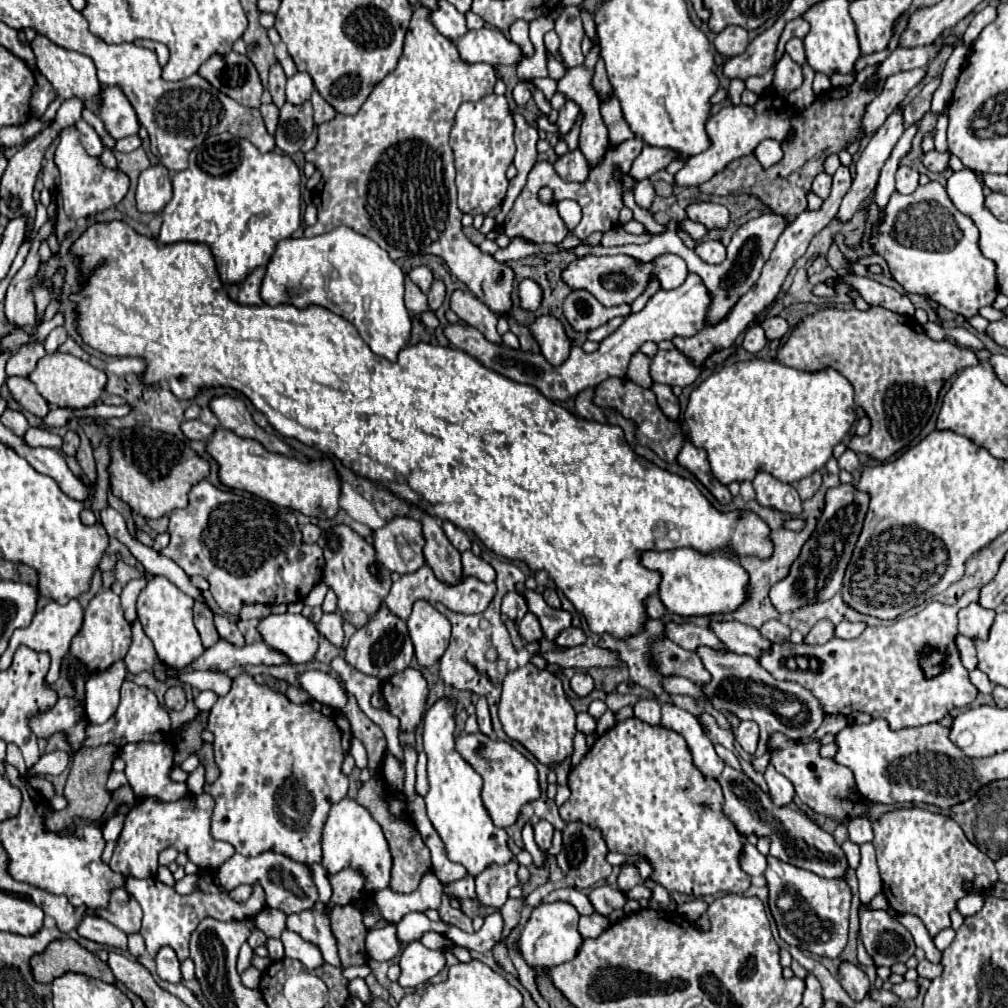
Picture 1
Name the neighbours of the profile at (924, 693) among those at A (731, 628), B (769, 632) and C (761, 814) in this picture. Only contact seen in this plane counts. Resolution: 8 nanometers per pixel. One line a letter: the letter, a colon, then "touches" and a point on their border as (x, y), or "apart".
A: touches (766, 652)
B: touches (781, 643)
C: apart

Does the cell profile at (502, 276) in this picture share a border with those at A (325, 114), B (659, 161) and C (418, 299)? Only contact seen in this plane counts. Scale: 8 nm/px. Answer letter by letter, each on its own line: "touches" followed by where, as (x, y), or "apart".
A: touches (328, 119)
B: apart
C: apart

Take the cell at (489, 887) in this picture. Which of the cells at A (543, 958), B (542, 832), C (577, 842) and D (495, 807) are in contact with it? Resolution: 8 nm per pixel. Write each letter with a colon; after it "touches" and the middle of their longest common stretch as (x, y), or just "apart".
A: apart
B: apart
C: apart
D: apart

